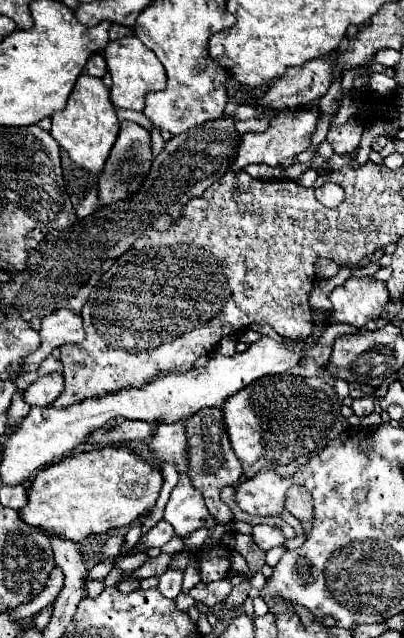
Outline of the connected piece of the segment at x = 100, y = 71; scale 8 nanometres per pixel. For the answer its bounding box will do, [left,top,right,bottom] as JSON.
[84,53,108,79]

